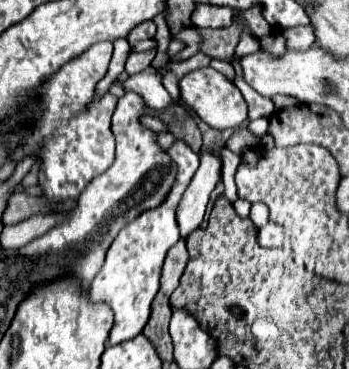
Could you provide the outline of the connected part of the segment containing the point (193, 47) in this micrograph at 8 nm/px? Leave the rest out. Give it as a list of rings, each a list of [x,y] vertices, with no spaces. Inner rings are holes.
[[[192,27],[183,29],[175,36],[171,35],[170,40],[174,39],[183,41],[186,47],[170,59],[173,62],[187,60],[200,51],[201,36]]]

